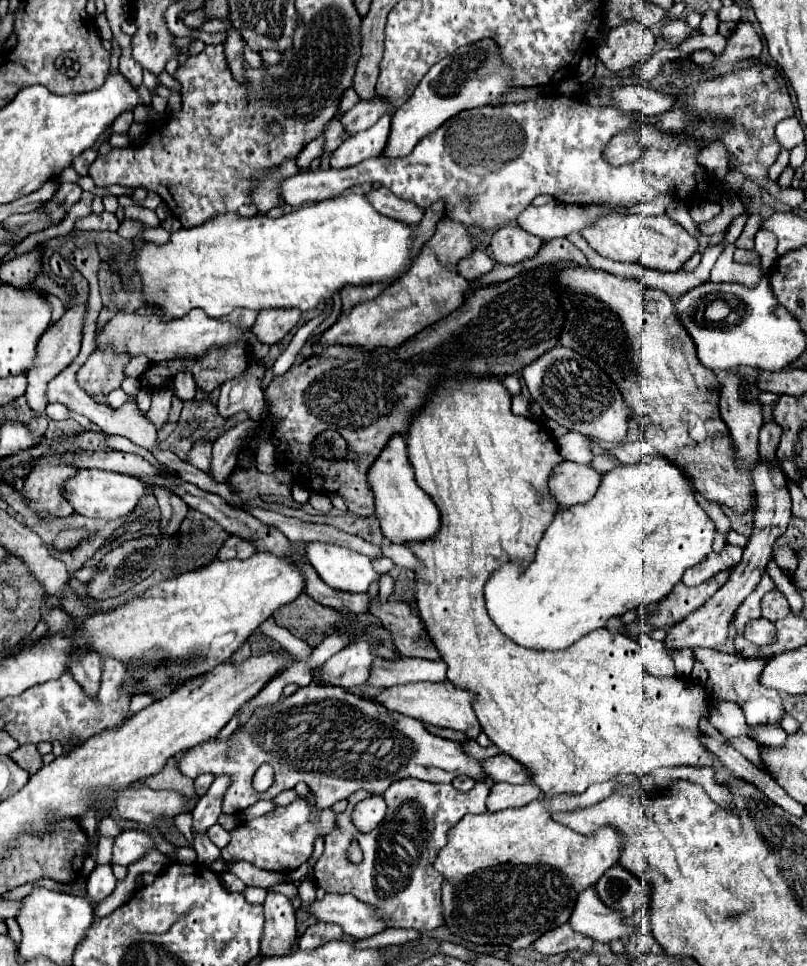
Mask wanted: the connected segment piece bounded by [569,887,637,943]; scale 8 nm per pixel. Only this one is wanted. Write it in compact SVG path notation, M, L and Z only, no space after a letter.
M593 887L585 889L577 897L569 925L577 933L583 933L583 935L587 935L595 941L603 941L603 943L609 943L615 939L625 939L627 935L637 931L637 927L629 927L621 921L621 913L617 913L601 903L601 899L597 897Z

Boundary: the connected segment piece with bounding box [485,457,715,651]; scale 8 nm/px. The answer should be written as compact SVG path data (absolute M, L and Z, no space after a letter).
M645 457L637 465L615 467L603 475L595 497L585 505L563 507L543 533L537 553L523 569L517 561L499 567L485 585L485 603L491 621L511 641L533 651L559 651L571 647L579 637L605 627L611 617L629 609L651 607L671 593L683 571L699 565L713 551L715 523L695 501L693 485L683 471L657 457Z

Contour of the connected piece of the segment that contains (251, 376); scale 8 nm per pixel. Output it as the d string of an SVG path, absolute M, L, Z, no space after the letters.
M251 363L241 377L223 383L217 401L219 415L227 419L239 411L247 411L253 421L263 421L265 399L261 389L261 377L263 377L263 367L259 367L259 363Z

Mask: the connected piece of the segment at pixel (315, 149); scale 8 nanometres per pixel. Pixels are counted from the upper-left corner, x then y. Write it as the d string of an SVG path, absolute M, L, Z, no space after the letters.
M323 135L313 139L297 157L297 169L303 173L303 171L309 171L309 165L315 157L321 157L323 155Z

